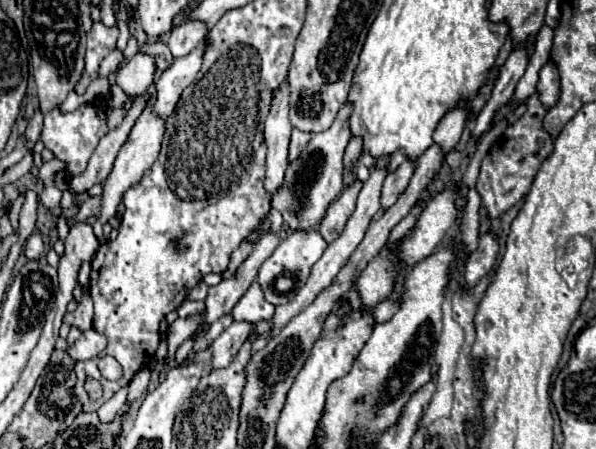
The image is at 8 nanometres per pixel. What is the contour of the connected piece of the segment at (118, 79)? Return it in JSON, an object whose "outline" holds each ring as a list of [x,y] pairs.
{"outline":[[[135,54],[123,68],[115,72],[115,84],[129,96],[135,98],[145,94],[155,82],[155,62],[151,56]]]}

